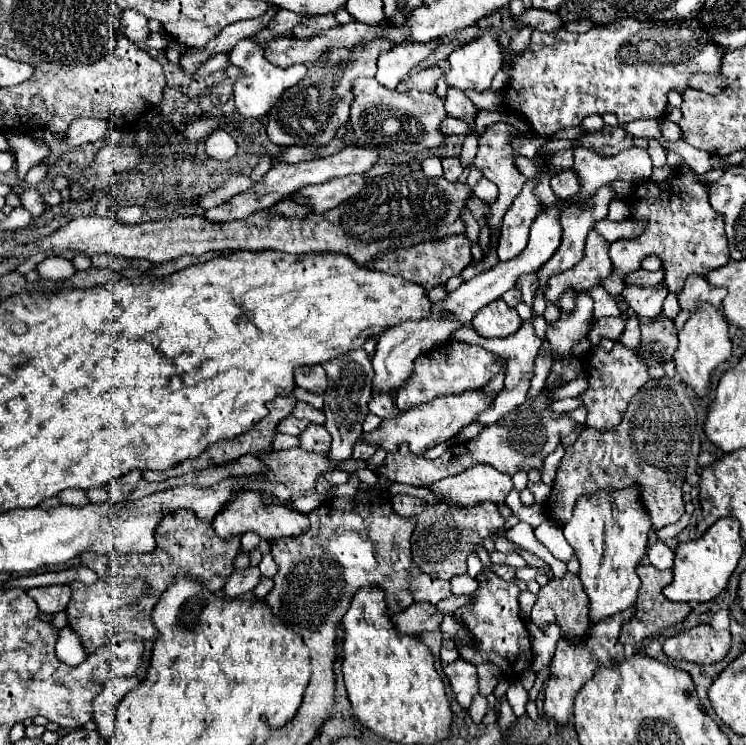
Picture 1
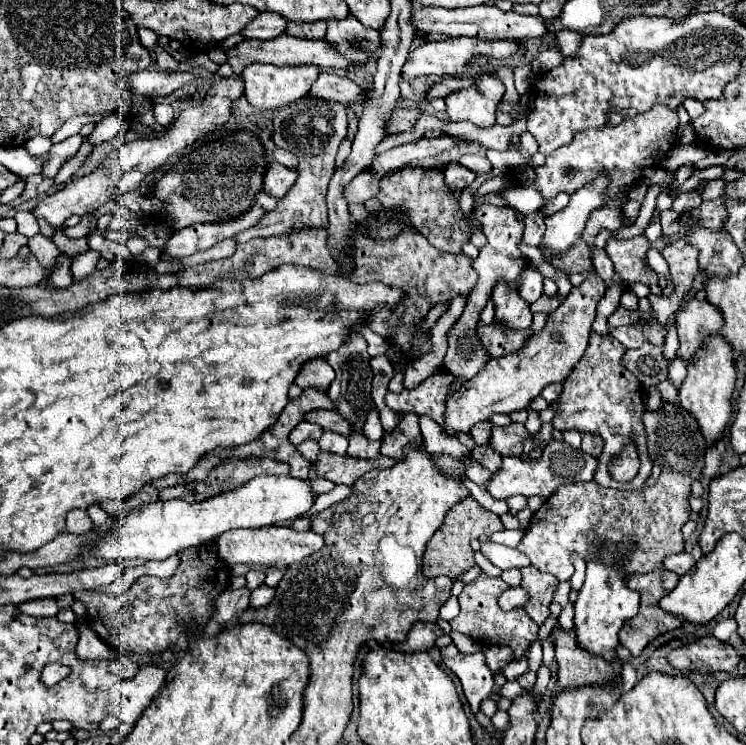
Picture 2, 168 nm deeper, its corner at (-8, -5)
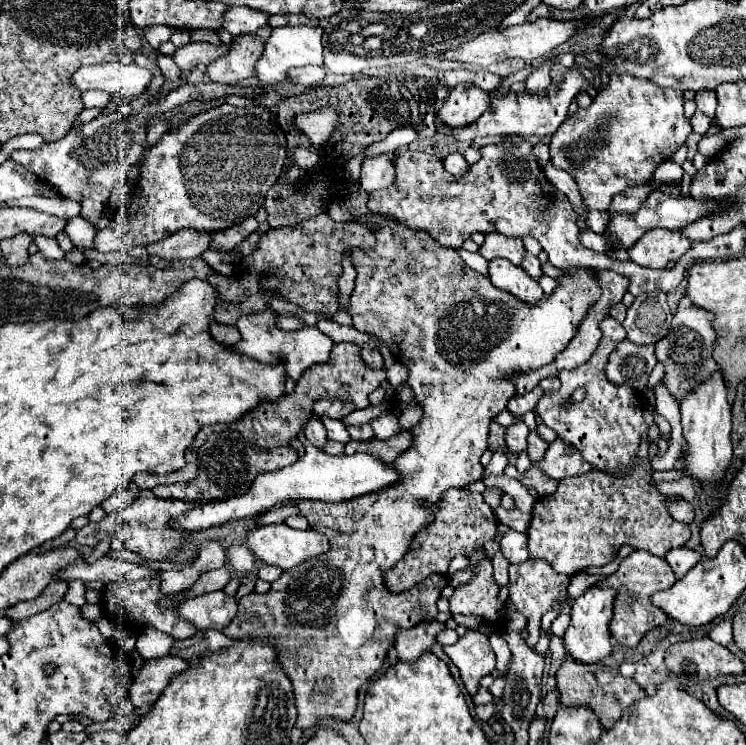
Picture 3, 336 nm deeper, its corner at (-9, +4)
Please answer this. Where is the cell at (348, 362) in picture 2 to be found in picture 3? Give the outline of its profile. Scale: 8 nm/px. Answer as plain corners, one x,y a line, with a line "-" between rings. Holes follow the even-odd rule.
350,253
344,255
344,273
338,281
340,285
340,305
346,309
348,307
348,299
350,299
350,293
354,289
354,277
356,277
356,271
354,271
354,265
352,265
352,259
350,259

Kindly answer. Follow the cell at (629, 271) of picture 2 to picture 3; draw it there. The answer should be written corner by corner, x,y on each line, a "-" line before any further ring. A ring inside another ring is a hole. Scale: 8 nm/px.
650,229
632,245
632,249
628,249
628,255
642,267
664,269
668,261
678,261
690,247
692,241
680,231

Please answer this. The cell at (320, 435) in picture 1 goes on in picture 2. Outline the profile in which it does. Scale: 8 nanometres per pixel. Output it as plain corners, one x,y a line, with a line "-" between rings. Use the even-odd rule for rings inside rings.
325,430
323,436
319,438
319,446
325,452
333,452
333,454
345,454
347,452
347,436
335,434
331,430

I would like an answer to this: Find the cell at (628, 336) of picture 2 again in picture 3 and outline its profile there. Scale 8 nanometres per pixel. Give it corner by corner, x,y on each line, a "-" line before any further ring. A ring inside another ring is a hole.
656,291
656,293
638,295
634,305
628,309
622,325
632,343
654,345
664,335
668,335
670,319
672,313
666,303
666,293

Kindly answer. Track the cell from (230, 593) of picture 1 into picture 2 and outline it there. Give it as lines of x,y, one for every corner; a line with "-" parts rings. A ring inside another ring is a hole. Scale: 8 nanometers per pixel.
237,588
237,590
225,590
217,602
215,602
215,608
217,608
217,622
219,624
229,624
237,612
243,612
249,608
249,596
251,596
251,590
249,588

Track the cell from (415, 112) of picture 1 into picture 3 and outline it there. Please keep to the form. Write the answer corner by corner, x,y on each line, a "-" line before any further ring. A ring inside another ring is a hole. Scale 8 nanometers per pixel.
298,67
298,69
290,69
288,71
288,81
304,85
304,87
318,87
322,85
324,79
324,67

